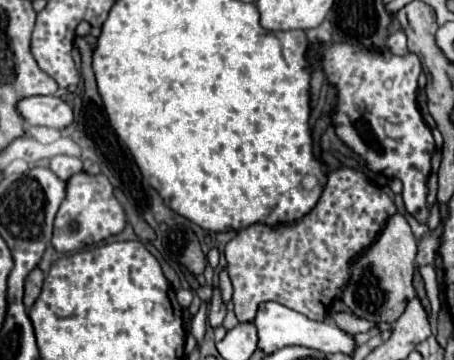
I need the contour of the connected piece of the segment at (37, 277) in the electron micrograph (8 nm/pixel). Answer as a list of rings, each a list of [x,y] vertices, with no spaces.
[[[33,269],[29,275],[27,275],[27,281],[25,281],[25,307],[31,309],[41,293],[41,287],[43,287],[43,273],[41,269]]]

